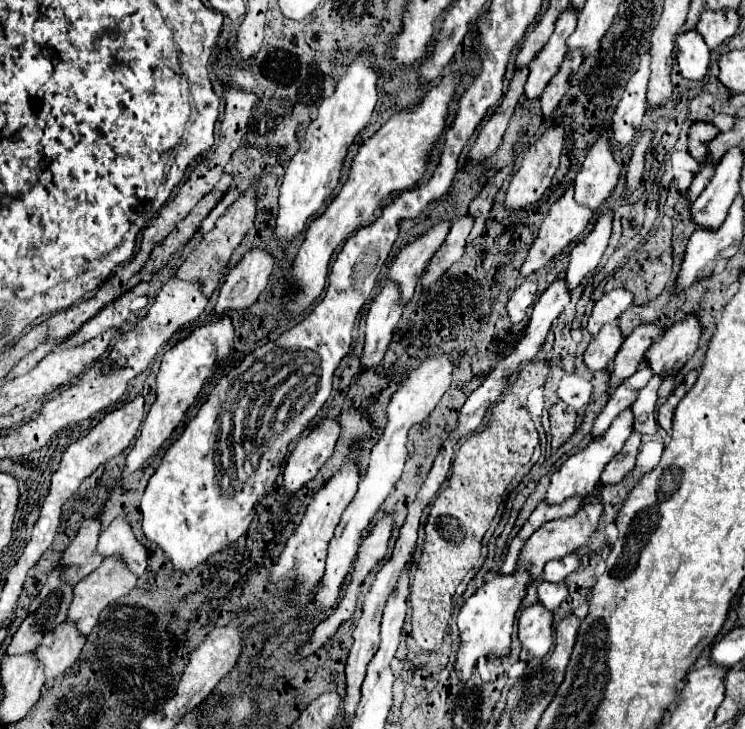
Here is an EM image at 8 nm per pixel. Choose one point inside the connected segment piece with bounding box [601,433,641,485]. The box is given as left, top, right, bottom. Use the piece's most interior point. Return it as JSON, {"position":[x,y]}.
{"position":[620,466]}

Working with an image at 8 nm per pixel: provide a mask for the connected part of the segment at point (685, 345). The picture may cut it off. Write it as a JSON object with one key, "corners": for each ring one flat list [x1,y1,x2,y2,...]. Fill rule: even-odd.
{"corners":[[697,317,675,323,645,351,645,363,659,377,673,377,693,357,701,327]]}

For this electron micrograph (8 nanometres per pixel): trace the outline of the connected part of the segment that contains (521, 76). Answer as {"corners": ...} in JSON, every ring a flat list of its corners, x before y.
{"corners":[[517,67,511,81,509,81,509,87,507,87,507,93,503,95,503,101,501,105,493,111,493,115,481,125,479,133,477,133,477,139,469,151,469,159,473,163,479,163,483,161,485,157,489,157,491,153,497,151,499,143,501,143,501,137,507,129,507,123,515,111,515,105,517,105,517,99,519,95,523,93,523,87,525,87,525,81,527,81,527,69,525,67]]}

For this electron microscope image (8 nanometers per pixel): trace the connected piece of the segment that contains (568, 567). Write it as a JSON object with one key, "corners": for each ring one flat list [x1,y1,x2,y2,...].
{"corners":[[573,553,573,555,565,555,561,559,553,559,545,565,545,571,543,571,543,579,545,581,563,581,567,575,571,575,575,569,579,567,579,557]]}

